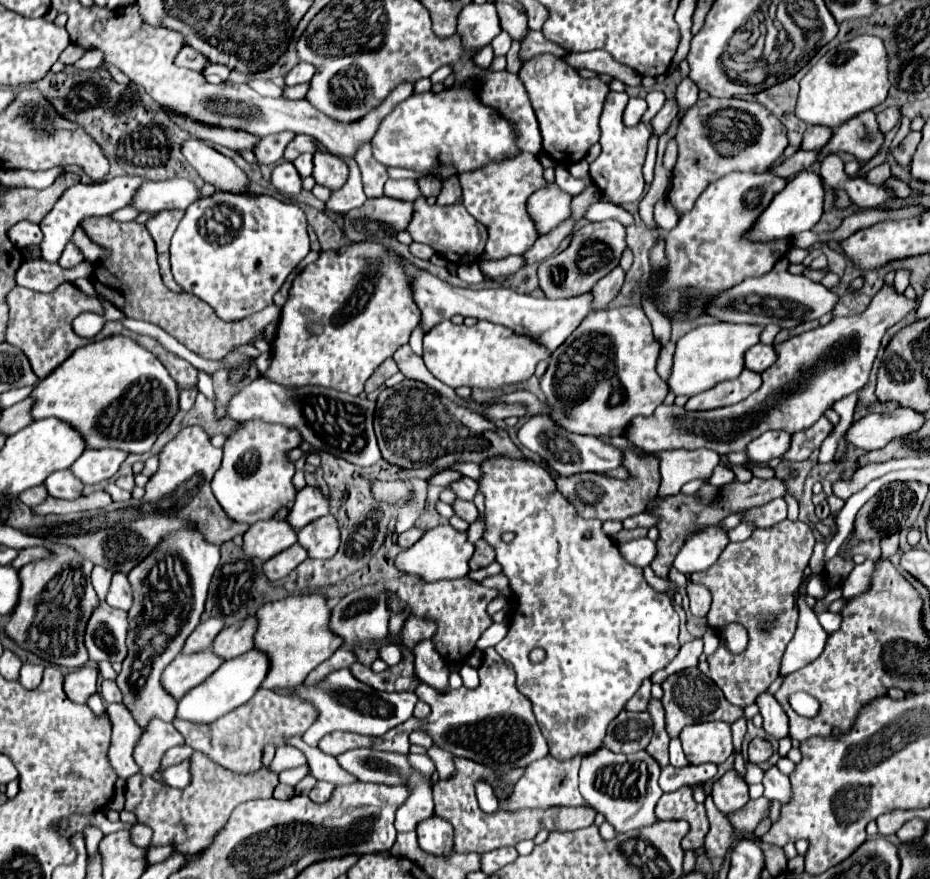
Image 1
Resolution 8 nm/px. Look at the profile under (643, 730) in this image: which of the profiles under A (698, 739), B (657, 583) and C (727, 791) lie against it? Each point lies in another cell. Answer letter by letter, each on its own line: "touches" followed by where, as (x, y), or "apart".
A: apart
B: apart
C: apart

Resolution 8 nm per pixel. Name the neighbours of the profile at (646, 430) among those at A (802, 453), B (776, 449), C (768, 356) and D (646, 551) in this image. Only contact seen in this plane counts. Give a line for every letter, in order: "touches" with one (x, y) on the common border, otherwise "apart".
A: touches (806, 427)
B: touches (764, 433)
C: touches (774, 361)
D: apart

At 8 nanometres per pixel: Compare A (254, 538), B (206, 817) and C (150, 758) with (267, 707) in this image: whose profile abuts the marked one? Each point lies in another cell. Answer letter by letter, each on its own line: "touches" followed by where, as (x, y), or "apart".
A: apart
B: touches (236, 771)
C: touches (178, 731)

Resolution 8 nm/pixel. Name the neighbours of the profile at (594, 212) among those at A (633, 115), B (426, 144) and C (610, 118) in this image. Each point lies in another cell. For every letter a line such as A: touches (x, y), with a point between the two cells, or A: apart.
A: apart
B: apart
C: touches (613, 203)

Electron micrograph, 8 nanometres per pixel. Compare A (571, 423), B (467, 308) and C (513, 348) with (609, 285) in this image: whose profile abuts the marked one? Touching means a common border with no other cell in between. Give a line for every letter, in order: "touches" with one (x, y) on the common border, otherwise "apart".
A: touches (600, 309)
B: touches (593, 300)
C: apart

